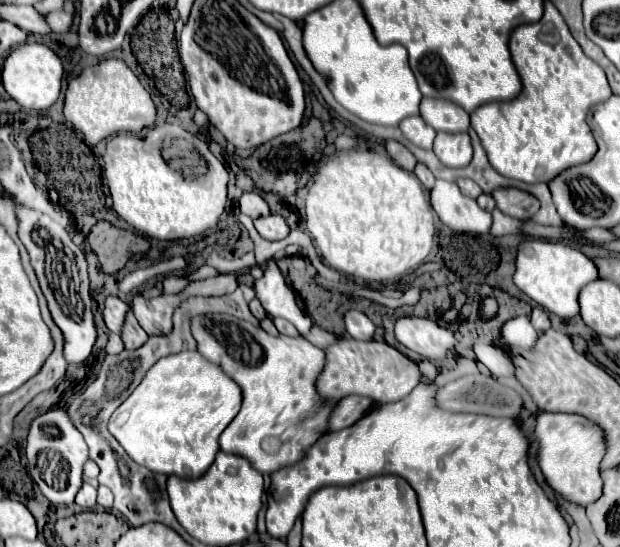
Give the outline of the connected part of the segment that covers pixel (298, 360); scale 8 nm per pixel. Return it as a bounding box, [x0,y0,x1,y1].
[192,315,336,475]

